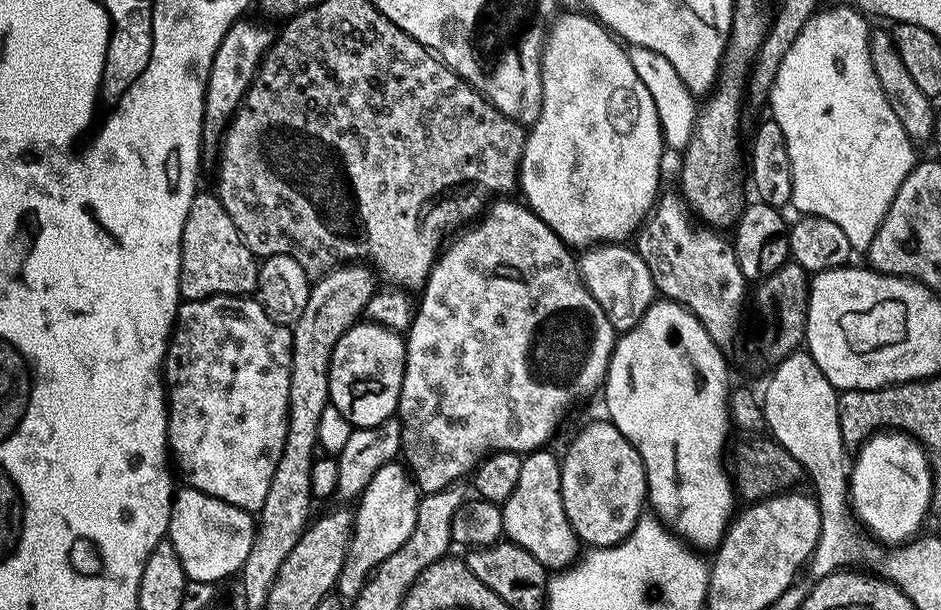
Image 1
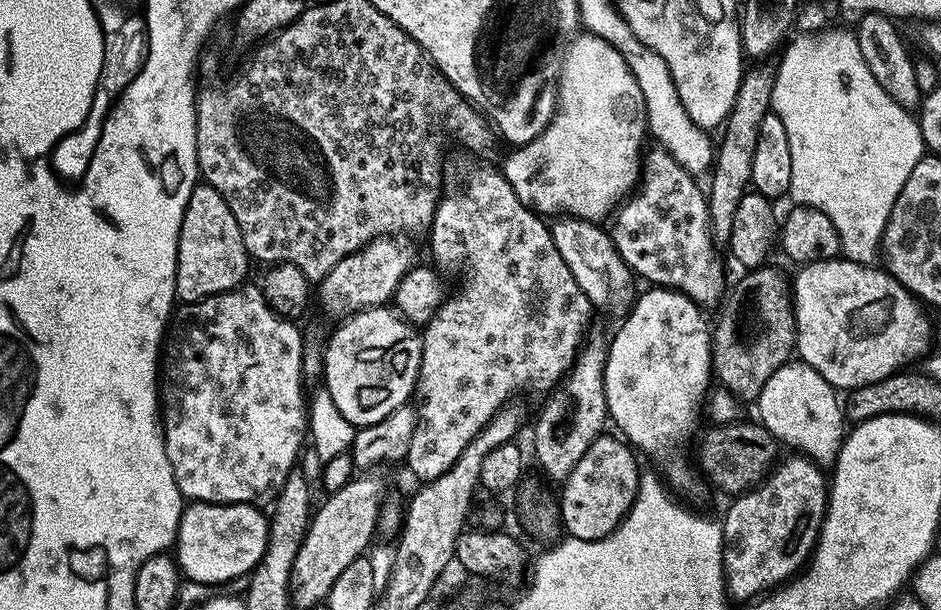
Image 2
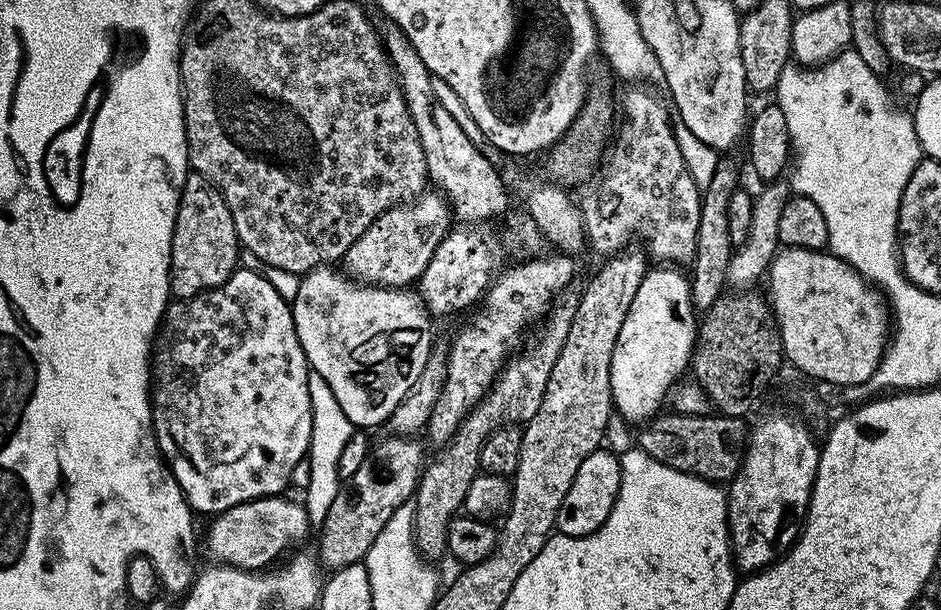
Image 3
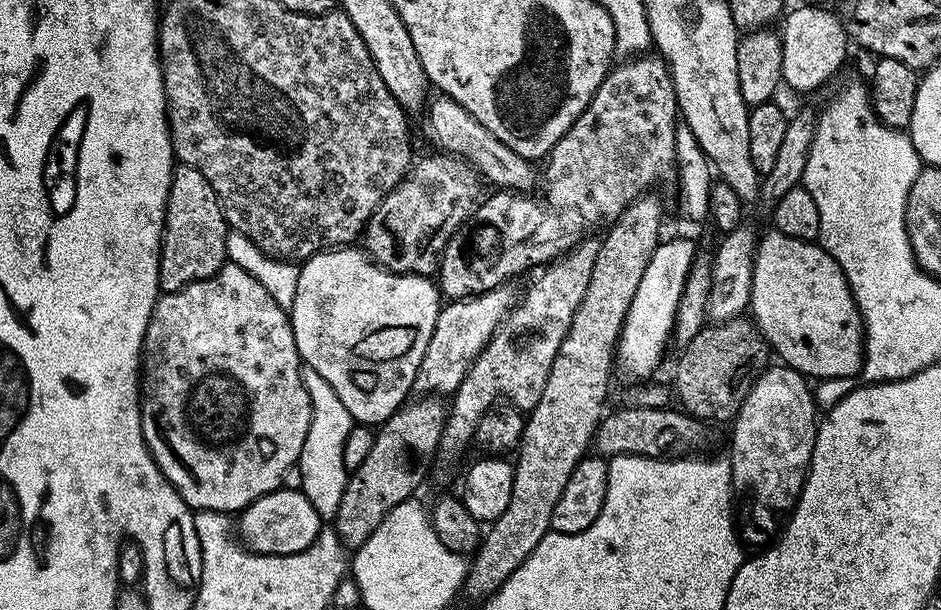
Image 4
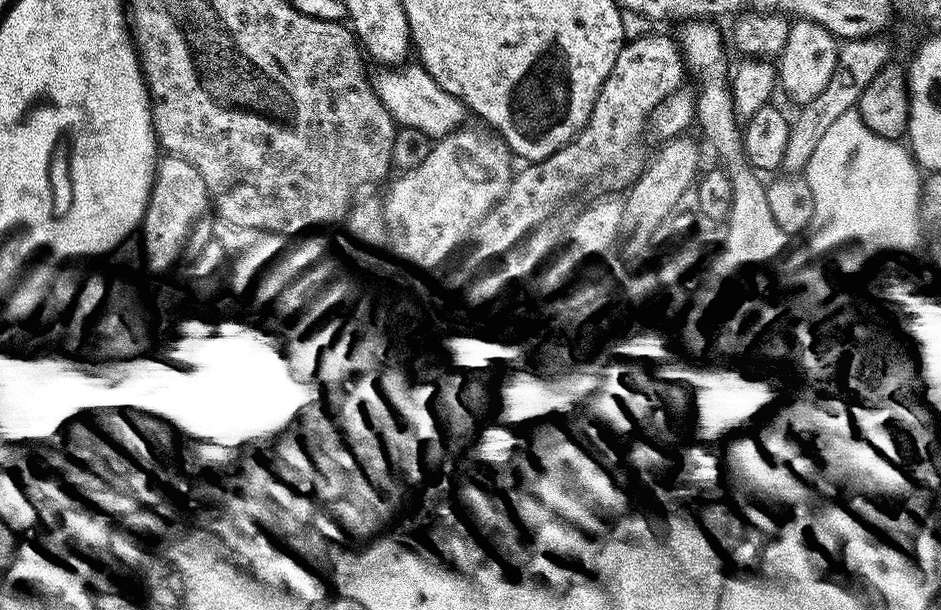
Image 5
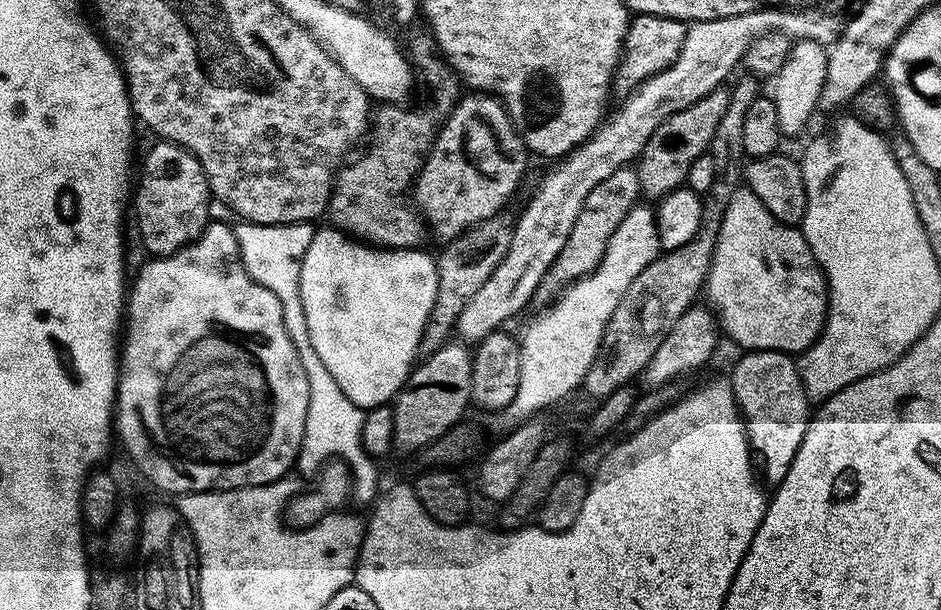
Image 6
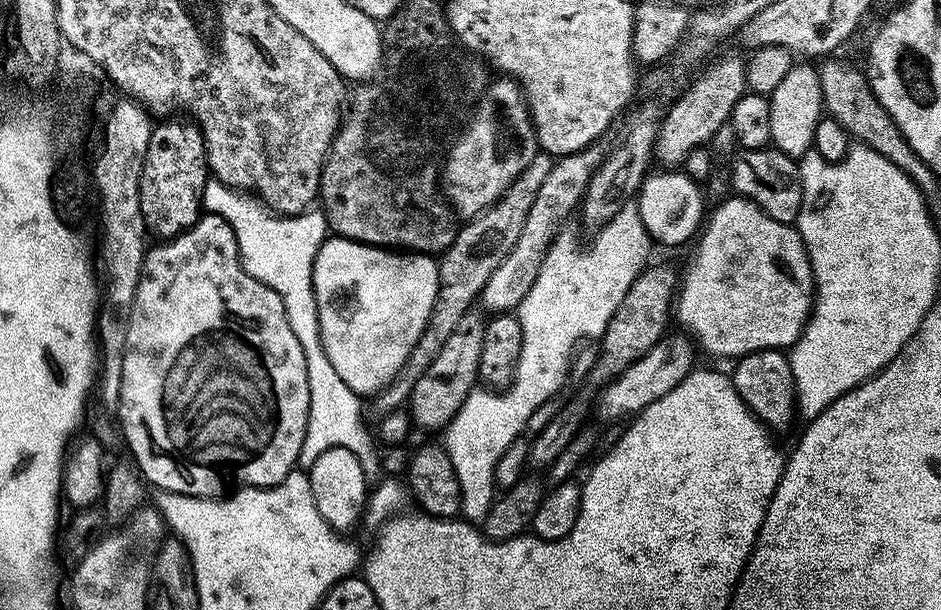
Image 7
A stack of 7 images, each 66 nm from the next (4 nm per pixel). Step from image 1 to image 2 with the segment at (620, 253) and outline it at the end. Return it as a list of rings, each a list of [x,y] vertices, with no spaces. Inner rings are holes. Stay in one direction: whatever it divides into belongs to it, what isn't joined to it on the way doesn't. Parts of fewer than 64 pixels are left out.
[[[562,214],[551,221],[549,228],[554,244],[562,260],[574,275],[575,284],[586,294],[595,309],[608,310],[617,318],[622,318],[631,311],[635,303],[633,269],[618,254],[613,246],[611,235],[600,228],[595,221],[578,219],[571,214]]]

